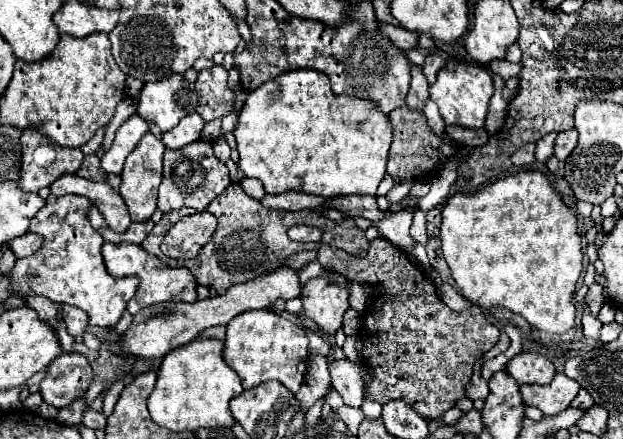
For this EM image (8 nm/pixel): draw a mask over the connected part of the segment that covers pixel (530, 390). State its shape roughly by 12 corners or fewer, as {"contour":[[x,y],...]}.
{"contour":[[556,373],[548,385],[520,385],[526,405],[558,415],[578,381]]}

